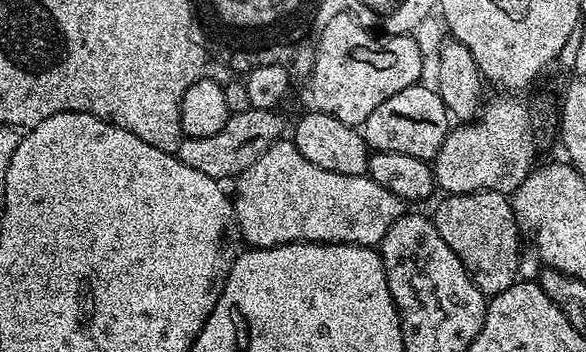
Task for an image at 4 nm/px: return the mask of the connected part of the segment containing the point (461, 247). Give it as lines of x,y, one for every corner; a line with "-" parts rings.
476,191
462,195
445,195
442,203
434,211
431,218
435,229
439,229
439,237
451,245
451,253
463,261
467,273
473,278
473,283
481,290
481,294
492,297
503,293
511,284
518,282
517,270
521,267
522,232
515,221
515,213
510,196
503,191

